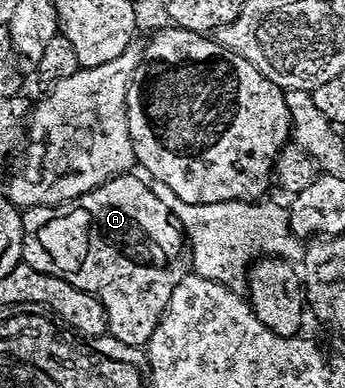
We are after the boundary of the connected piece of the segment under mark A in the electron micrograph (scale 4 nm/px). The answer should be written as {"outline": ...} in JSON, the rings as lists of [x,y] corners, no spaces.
{"outline":[[[132,172],[119,174],[72,202],[62,202],[59,206],[30,206],[22,213],[21,223],[25,233],[21,256],[25,264],[94,294],[103,304],[107,330],[112,337],[138,348],[148,343],[151,332],[165,313],[175,284],[179,284],[187,272],[183,231],[173,213],[159,196],[155,196],[155,192],[151,192],[151,188],[135,180]]]}

